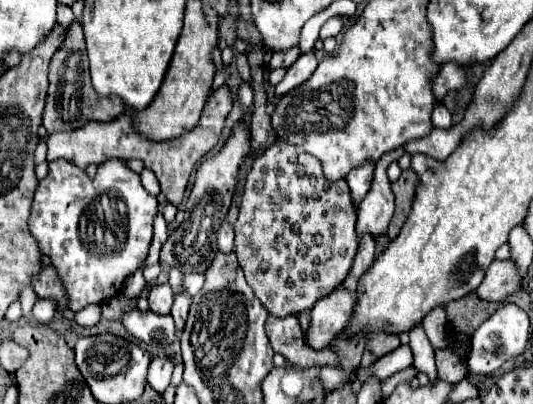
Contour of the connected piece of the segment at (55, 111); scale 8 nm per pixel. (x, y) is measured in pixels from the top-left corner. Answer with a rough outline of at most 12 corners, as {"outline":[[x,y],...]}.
{"outline":[[81,23],[49,63],[47,133],[113,121],[119,97],[95,93]]}

